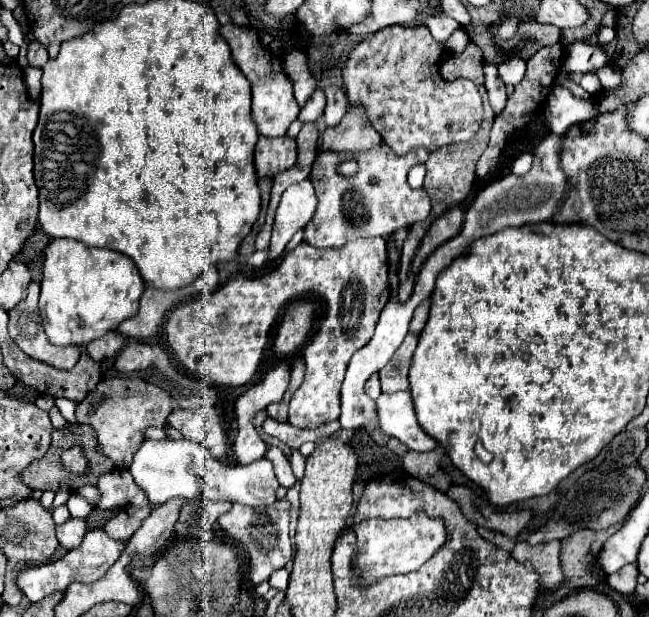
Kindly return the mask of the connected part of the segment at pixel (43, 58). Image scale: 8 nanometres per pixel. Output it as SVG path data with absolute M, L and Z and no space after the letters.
M31 41L27 47L27 63L31 67L43 67L49 61L47 49L39 41Z

